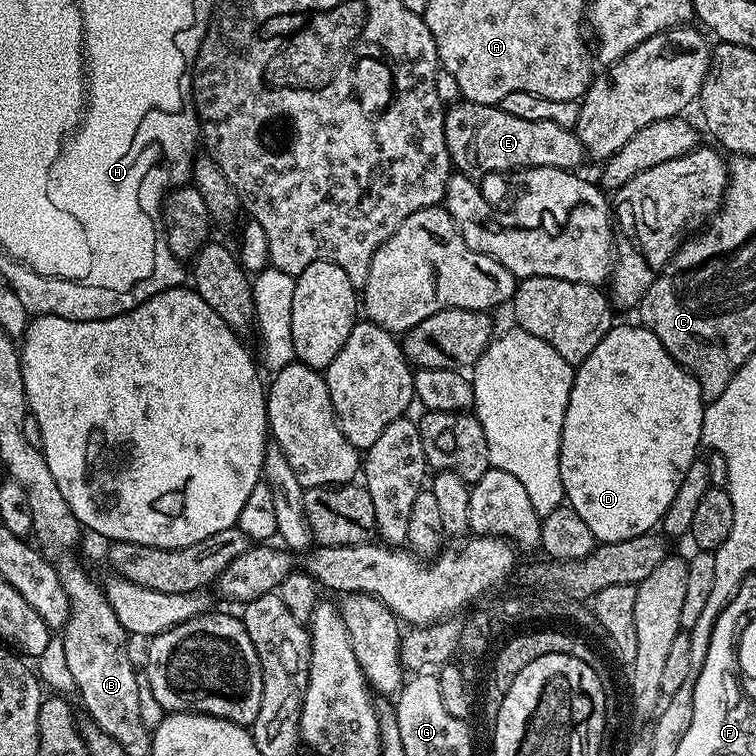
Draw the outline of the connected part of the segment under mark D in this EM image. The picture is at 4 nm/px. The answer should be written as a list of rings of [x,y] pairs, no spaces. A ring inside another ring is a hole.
[[[628,324],[622,325],[621,328],[620,325],[614,326],[608,331],[606,338],[602,338],[602,342],[598,342],[598,346],[594,346],[590,355],[575,369],[560,439],[560,477],[567,503],[571,504],[578,518],[582,518],[586,526],[590,526],[590,530],[601,544],[613,544],[651,533],[666,514],[667,504],[674,502],[674,494],[678,494],[678,486],[682,486],[683,472],[697,463],[696,451],[702,448],[700,435],[706,401],[700,395],[700,383],[668,353],[666,346],[658,342],[651,330],[643,326],[635,327],[631,328]]]

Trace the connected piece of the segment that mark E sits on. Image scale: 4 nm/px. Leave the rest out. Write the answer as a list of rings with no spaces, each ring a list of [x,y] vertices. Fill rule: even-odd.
[[[498,106],[487,109],[480,125],[472,132],[472,156],[480,168],[488,172],[500,172],[503,168],[567,168],[582,160],[580,141],[575,131],[558,126],[554,122],[526,122],[526,118],[514,118]]]

